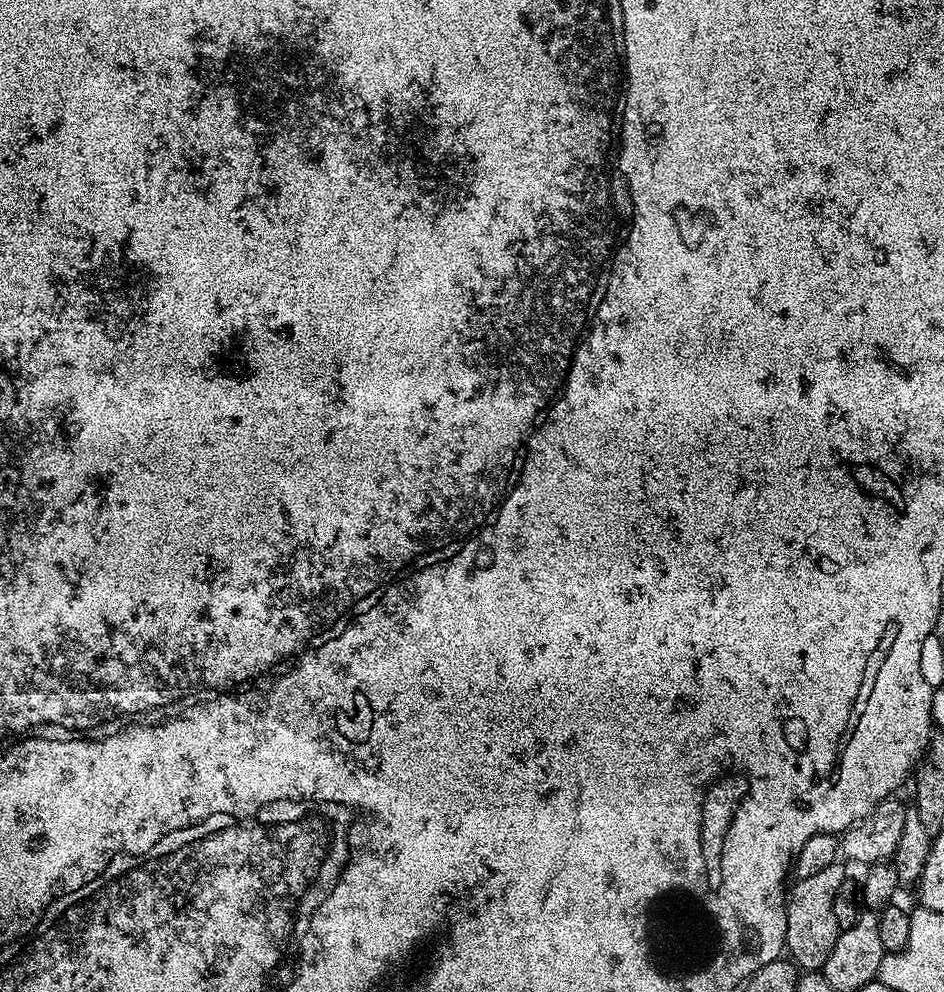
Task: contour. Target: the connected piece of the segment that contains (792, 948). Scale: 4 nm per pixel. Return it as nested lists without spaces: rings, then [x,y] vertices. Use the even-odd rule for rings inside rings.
[[[837,862],[826,866],[818,874],[810,874],[810,878],[802,878],[793,883],[792,893],[786,896],[786,945],[787,955],[798,969],[808,974],[821,971],[830,958],[830,950],[834,950],[834,942],[838,942],[841,928],[838,918],[834,918],[834,894],[838,894],[838,886],[846,879],[845,865]]]

